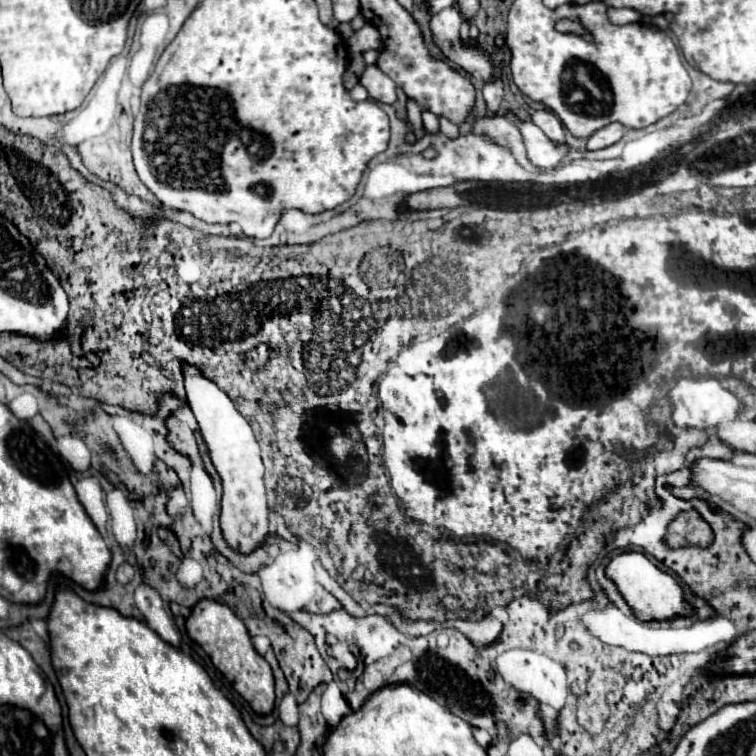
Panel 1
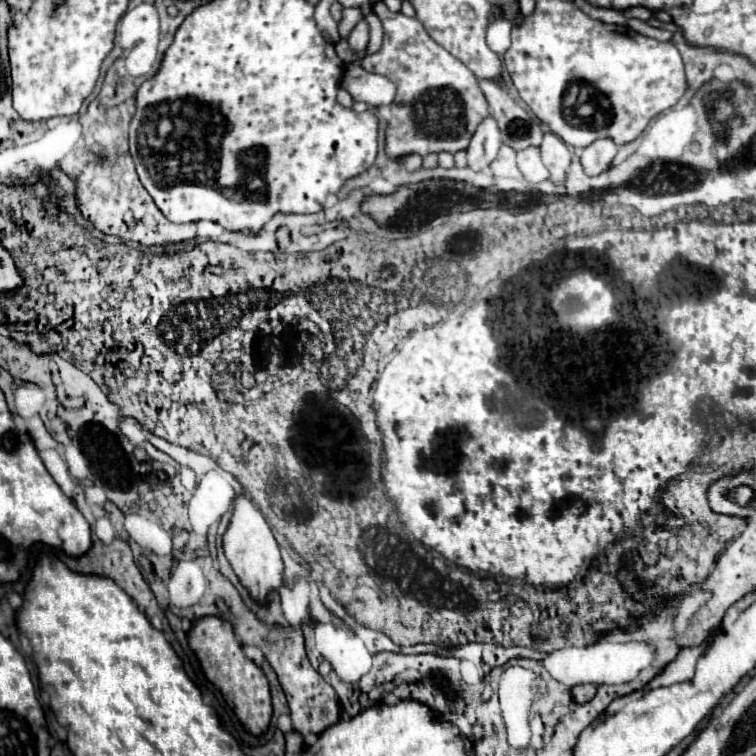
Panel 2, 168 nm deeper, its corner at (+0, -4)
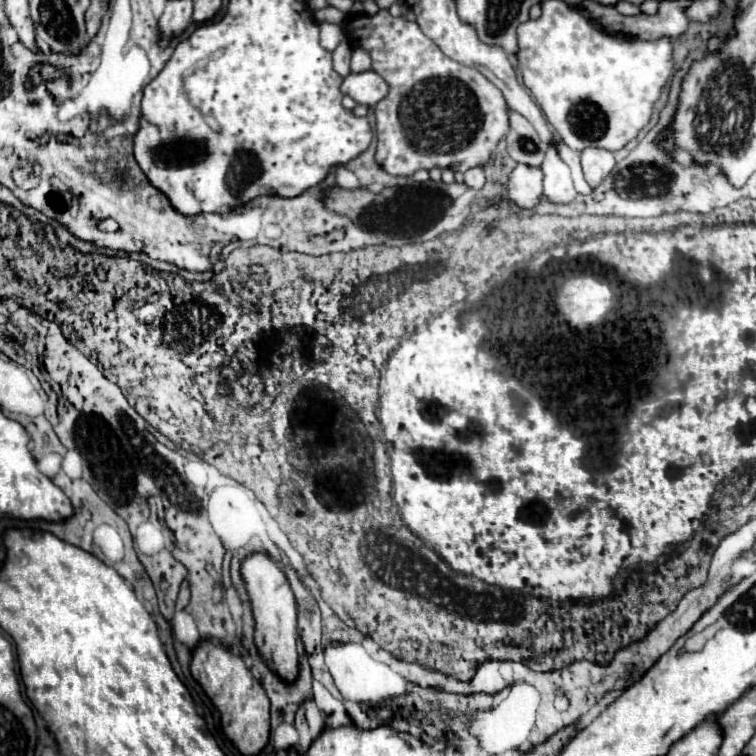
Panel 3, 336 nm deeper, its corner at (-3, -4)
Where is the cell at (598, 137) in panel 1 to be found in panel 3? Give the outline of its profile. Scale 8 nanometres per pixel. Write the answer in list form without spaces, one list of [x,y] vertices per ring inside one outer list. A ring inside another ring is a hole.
[[[589,147],[581,153],[581,165],[583,165],[585,181],[591,187],[597,187],[615,167],[615,155],[601,147]]]

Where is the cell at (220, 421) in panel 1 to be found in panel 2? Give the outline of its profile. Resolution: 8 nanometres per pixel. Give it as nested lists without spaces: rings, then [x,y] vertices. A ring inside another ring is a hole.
[[[246,493],[236,497],[232,521],[224,535],[224,553],[232,565],[238,581],[246,587],[246,591],[250,593],[250,597],[256,603],[266,605],[266,597],[284,585],[284,563],[280,557],[278,543],[276,543],[264,515],[260,513],[260,509],[254,505],[254,501]]]

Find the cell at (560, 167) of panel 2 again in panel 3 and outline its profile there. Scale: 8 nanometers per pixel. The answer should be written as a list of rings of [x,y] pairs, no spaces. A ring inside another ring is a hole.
[[[549,145],[545,161],[541,165],[541,171],[545,175],[543,179],[543,195],[553,203],[569,203],[575,199],[577,191],[573,187],[571,171],[565,161],[561,161],[559,151],[555,145]]]

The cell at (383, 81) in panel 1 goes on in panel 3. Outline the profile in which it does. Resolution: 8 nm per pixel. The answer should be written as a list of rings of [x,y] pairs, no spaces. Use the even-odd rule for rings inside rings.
[[[361,71],[361,73],[349,73],[343,79],[341,93],[353,97],[361,105],[373,107],[389,93],[389,85],[375,71]]]

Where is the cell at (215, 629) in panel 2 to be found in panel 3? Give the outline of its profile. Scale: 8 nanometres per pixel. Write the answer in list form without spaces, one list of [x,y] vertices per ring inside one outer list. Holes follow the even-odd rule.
[[[199,643],[193,649],[191,675],[219,709],[225,735],[243,755],[257,755],[269,743],[269,697],[263,685],[247,669],[241,655],[231,653],[221,643]]]

